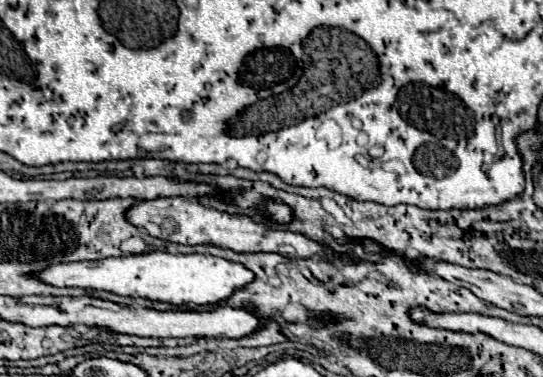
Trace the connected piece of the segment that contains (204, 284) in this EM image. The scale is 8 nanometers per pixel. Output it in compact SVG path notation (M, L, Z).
M155 251L145 255L109 257L99 261L57 263L35 273L41 283L53 287L81 287L81 289L105 289L117 295L147 297L153 301L167 301L173 305L207 305L225 303L225 299L239 287L253 281L253 273L239 263L213 257L213 255L171 255L167 251Z

